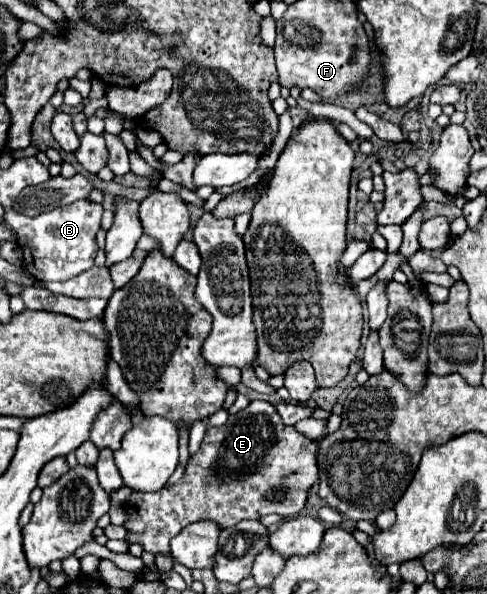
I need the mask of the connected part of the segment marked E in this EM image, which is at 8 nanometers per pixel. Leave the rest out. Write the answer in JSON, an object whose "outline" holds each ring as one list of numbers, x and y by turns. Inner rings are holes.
{"outline":[[251,401,237,415,229,415,225,425,207,429,199,451,189,457,187,471,177,483,165,485,161,491,155,493,133,491,129,495,123,505,127,513,123,527,129,529,127,543,139,543,149,553,171,555,170,541,173,535,177,535,185,525,195,521,213,521,221,529,227,529,243,519,261,519,269,513,277,513,281,517,295,517,305,507,311,485,319,479,315,459,317,449,319,445,315,441,309,441,293,427,283,425,271,403]]}

